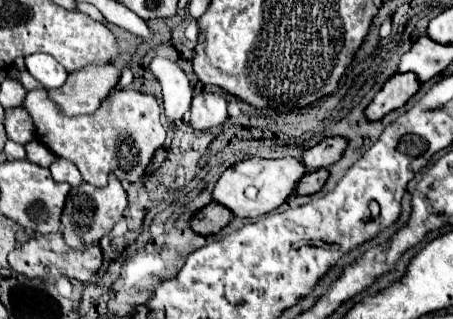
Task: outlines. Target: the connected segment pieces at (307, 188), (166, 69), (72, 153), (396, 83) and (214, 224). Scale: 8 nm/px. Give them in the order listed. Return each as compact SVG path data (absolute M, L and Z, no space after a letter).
M318 169L318 171L310 171L310 173L302 175L302 179L298 181L298 185L294 189L294 195L312 195L312 193L316 193L326 181L326 177L328 177L326 173L328 173L328 169Z
M154 57L150 63L150 71L162 85L164 111L170 125L178 119L184 119L184 115L190 111L192 85L178 61L170 57Z
M44 87L28 91L22 107L34 121L36 139L56 157L70 159L80 169L82 179L96 187L104 187L108 183L110 171L118 173L120 181L136 181L146 171L154 151L166 137L156 97L132 89L112 91L94 113L78 117L64 115Z
M396 73L392 75L384 87L374 95L370 105L366 107L366 119L376 121L388 115L390 111L402 107L416 91L420 89L420 83L414 73Z
M210 203L210 205L206 205L204 209L200 209L200 211L190 219L190 227L192 227L192 231L196 231L198 235L214 235L214 233L218 233L222 227L226 227L232 217L234 217L234 215L232 215L228 209L224 209L222 205Z

